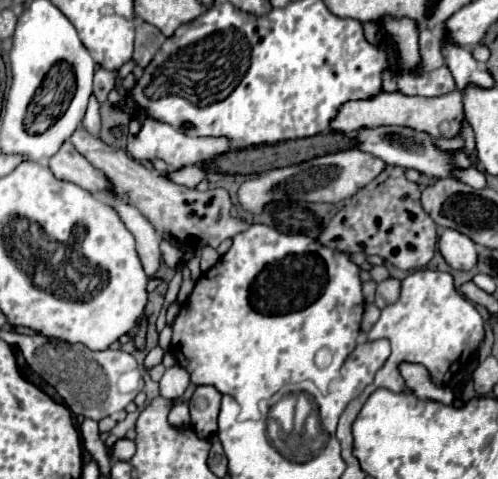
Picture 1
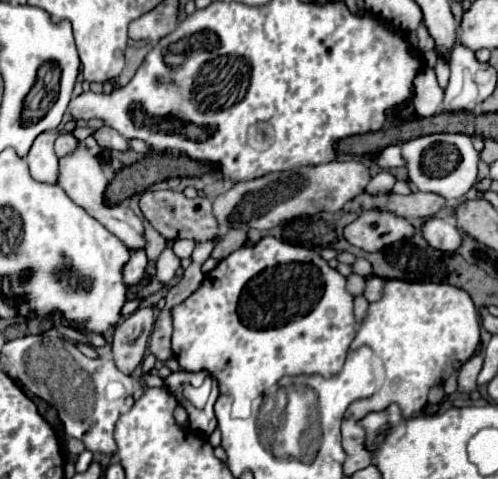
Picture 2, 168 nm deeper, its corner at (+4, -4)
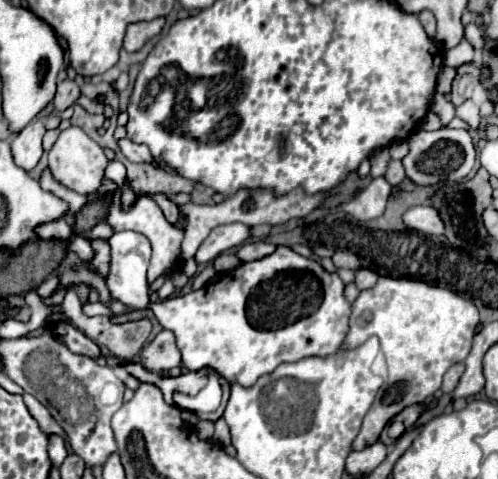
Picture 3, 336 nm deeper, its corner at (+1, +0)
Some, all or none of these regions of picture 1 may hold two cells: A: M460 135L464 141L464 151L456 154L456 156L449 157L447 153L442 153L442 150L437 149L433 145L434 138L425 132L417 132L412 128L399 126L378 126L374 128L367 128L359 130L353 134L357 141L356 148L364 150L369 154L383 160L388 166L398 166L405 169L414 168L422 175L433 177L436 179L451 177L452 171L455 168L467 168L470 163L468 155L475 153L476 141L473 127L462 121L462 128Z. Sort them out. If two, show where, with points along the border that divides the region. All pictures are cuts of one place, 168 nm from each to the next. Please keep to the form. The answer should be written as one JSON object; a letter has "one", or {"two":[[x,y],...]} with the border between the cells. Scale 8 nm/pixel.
{"A":"one"}

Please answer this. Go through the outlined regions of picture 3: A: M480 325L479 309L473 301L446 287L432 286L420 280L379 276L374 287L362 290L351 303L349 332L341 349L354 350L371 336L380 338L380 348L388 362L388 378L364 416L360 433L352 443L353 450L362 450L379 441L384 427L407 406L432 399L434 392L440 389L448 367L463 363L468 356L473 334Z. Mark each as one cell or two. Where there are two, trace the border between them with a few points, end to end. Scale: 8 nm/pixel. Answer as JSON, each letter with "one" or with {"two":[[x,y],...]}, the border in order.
{"A":"one"}

